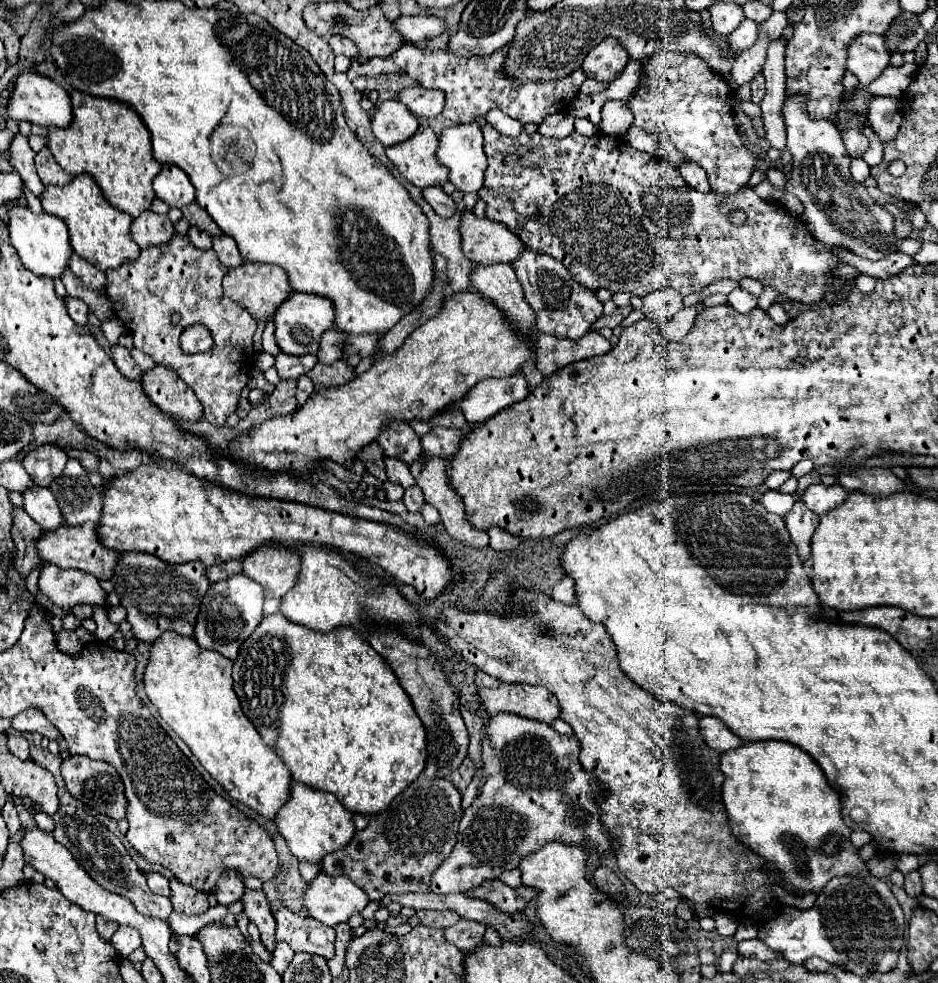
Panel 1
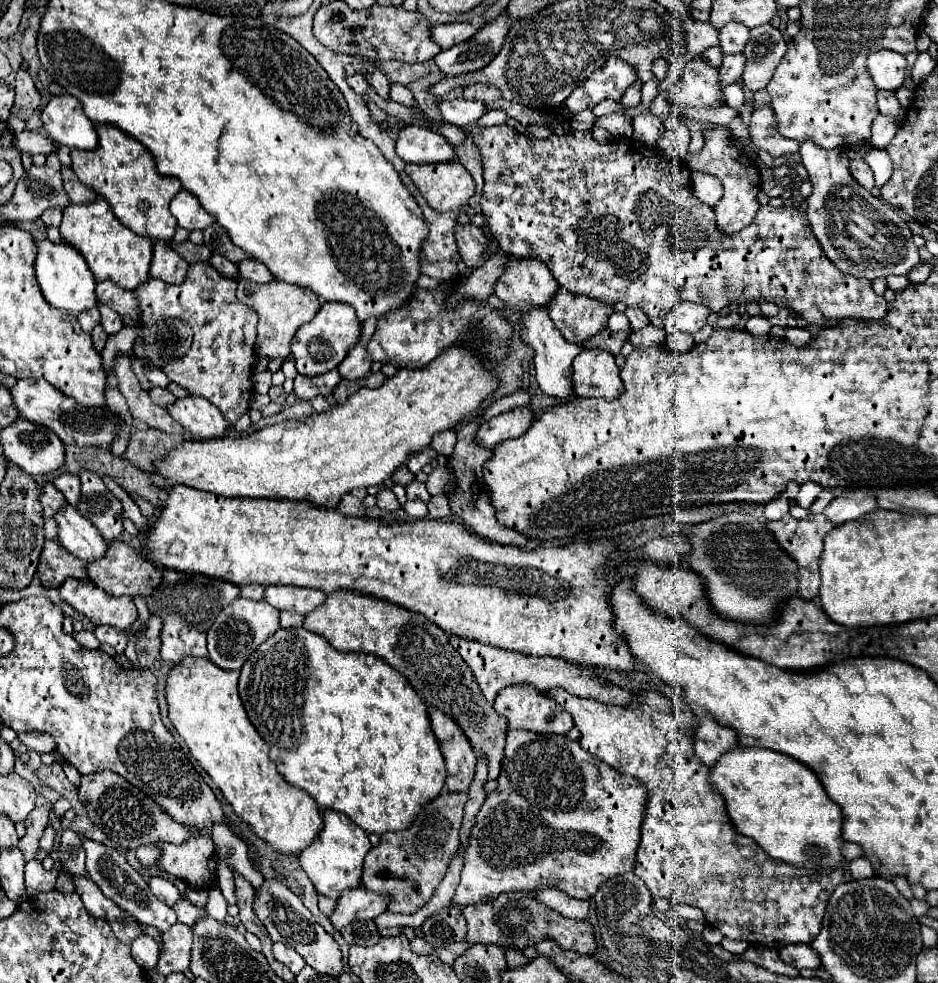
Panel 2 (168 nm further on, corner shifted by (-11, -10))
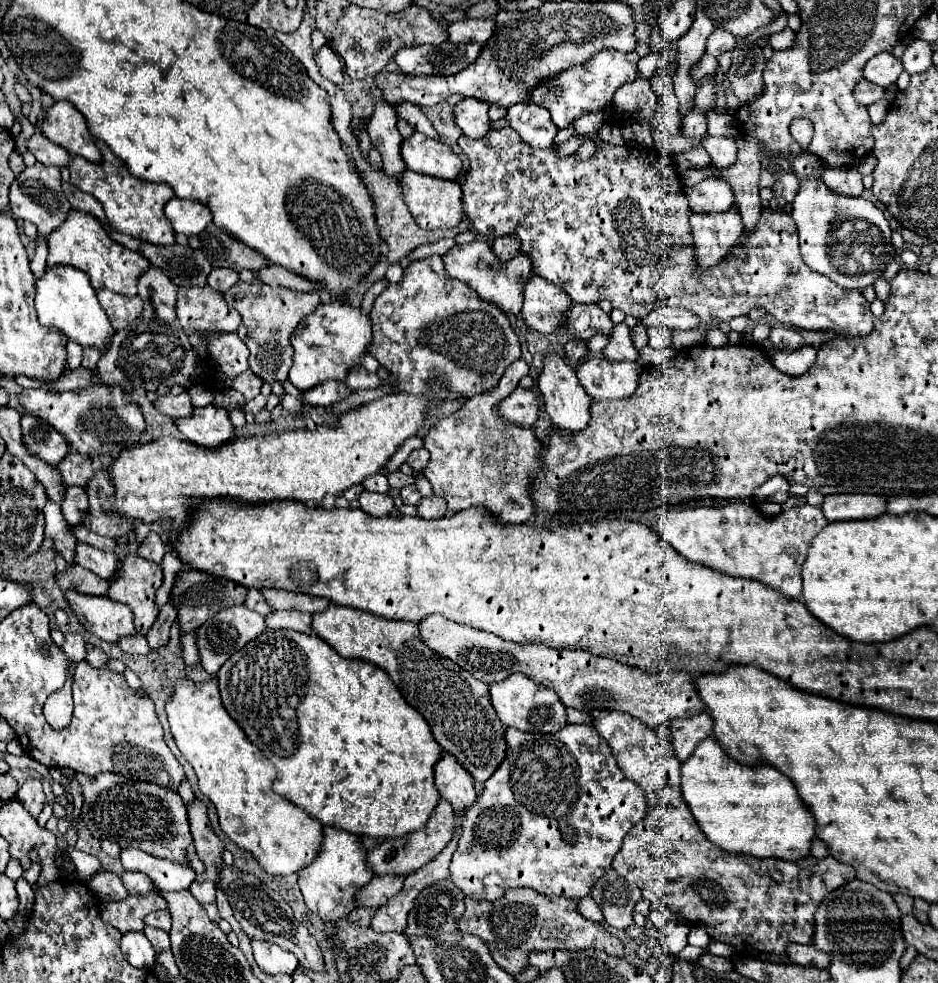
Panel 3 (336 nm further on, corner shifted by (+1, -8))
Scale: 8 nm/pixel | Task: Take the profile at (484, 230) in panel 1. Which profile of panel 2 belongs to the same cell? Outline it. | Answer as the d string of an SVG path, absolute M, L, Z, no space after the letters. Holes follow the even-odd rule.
M511 261L511 269L495 285L495 295L519 311L533 307L547 309L553 301L559 283L543 265L543 261Z

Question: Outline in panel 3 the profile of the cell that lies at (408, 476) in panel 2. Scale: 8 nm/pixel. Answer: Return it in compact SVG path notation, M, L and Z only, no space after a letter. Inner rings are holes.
M397 469L397 471L387 471L387 473L383 473L383 475L389 479L389 485L395 487L395 489L401 489L401 487L405 487L405 485L413 485L413 481L415 481L413 475L405 475L405 473L401 473L399 469Z

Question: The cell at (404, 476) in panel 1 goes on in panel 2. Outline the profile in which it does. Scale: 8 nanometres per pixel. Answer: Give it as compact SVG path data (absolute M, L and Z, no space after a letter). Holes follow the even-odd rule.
M413 479L411 481L411 485L407 485L407 499L421 499L421 501L429 501L431 499L431 495L427 493L427 489L425 489L425 483L421 483L421 481L417 481L417 479Z

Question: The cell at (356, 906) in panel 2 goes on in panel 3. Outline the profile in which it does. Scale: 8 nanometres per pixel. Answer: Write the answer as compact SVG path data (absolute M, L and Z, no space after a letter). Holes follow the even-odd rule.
M387 875L387 877L373 877L359 895L355 895L357 907L381 907L389 899L393 899L403 889L403 877Z

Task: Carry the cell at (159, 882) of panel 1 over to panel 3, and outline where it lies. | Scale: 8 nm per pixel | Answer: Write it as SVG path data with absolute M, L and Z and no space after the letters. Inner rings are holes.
M125 871L121 875L125 889L129 891L129 895L159 895L161 897L161 889L145 875L145 873L129 873Z

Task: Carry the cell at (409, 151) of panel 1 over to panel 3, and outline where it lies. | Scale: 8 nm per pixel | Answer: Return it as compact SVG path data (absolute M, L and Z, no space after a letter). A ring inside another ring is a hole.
M407 169L401 175L401 189L411 215L423 229L449 229L449 227L455 227L463 217L463 205L461 205L463 193L461 193L459 179L453 179L453 181L433 179L429 175L419 175Z

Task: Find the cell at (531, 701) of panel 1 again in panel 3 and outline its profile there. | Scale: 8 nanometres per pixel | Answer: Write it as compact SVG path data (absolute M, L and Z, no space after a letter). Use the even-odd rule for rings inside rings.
M513 673L507 679L491 685L491 705L505 727L515 727L525 733L557 733L567 725L565 705L559 701L557 693L533 683L521 673Z

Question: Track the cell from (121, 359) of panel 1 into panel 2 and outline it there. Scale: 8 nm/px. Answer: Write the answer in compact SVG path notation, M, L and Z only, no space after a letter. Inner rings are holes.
M153 387L149 391L149 397L153 399L153 403L157 403L159 407L169 407L177 401L177 397L173 393L169 393L169 389L161 389L161 387Z

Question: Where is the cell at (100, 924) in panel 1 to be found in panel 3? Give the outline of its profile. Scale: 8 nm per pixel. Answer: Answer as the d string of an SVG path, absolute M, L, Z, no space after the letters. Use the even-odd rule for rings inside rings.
M129 895L125 901L103 901L101 903L101 919L121 933L143 931L143 917L153 911L167 911L165 899L157 895Z

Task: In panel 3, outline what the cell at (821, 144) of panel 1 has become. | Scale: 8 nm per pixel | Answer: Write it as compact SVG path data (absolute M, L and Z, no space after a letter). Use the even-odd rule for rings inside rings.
M803 177L799 183L799 191L793 201L793 219L799 229L799 245L805 263L821 273L827 275L833 283L845 289L865 289L873 285L873 281L887 269L891 261L895 261L897 249L891 243L891 227L881 209L877 209L871 201L863 197L849 197L849 195L835 195L821 177Z

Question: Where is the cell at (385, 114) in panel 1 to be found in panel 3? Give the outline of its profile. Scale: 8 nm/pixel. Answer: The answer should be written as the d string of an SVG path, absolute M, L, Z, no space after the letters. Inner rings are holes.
M415 131L409 139L403 139L401 151L407 169L415 173L443 179L457 179L461 175L461 159L445 143L419 131Z

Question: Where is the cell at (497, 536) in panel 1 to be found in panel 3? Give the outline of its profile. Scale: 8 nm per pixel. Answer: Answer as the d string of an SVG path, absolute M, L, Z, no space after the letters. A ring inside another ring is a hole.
M523 359L511 363L511 367L507 367L507 371L503 373L503 379L499 379L499 387L495 387L495 391L489 391L487 395L471 397L459 411L455 411L447 419L437 421L431 427L431 431L425 435L425 449L431 453L431 459L429 459L427 467L423 469L423 475L429 479L433 493L443 497L447 501L447 507L453 513L457 513L461 509L469 509L469 505L473 505L473 507L481 507L489 515L497 517L503 525L521 525L535 513L535 507L529 499L529 493L531 493L529 483L531 483L533 471L537 471L537 467L539 467L537 457L541 451L541 443L537 441L537 437L531 429L521 429L495 415L495 405L499 401L503 401L503 397L511 395L511 391L517 387L519 379L525 377L527 373L529 373L529 365Z

